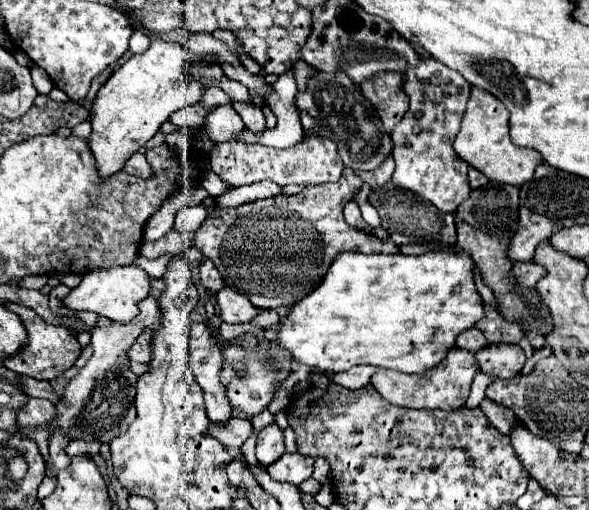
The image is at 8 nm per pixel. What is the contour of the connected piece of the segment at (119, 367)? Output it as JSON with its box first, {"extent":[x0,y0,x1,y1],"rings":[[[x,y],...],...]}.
{"extent":[21,295,159,464],"rings":[[[149,295],[147,299],[139,301],[139,315],[133,321],[111,323],[107,327],[93,327],[91,331],[93,355],[87,361],[87,365],[79,369],[79,375],[69,381],[65,393],[61,395],[61,403],[57,405],[55,421],[37,431],[21,427],[21,431],[27,433],[39,445],[39,451],[46,464],[49,463],[49,449],[47,449],[49,431],[53,427],[63,429],[73,439],[101,441],[101,443],[109,443],[111,439],[127,431],[127,427],[135,419],[135,377],[137,377],[129,369],[127,349],[135,343],[135,337],[139,337],[141,331],[155,331],[155,325],[159,325],[159,301],[157,297]]]}

